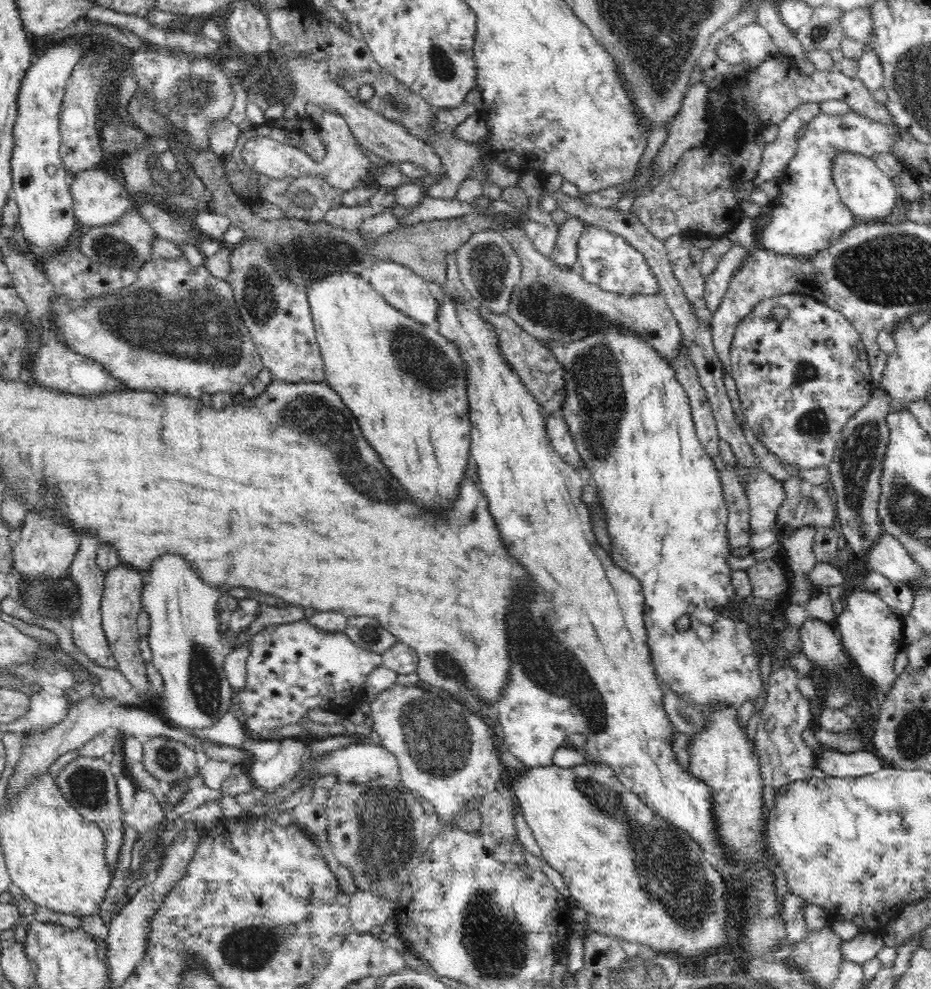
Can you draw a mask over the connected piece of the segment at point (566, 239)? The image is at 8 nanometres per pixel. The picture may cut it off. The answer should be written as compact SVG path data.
M568 216L566 222L558 226L559 235L550 256L551 262L555 262L563 268L564 266L571 270L574 268L576 258L578 258L578 241L584 230L584 224L584 221Z

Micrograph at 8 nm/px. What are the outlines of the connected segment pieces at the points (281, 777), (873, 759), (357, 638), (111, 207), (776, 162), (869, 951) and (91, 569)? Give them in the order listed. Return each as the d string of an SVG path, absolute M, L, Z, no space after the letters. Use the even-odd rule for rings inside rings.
M280 738L278 754L265 762L252 760L247 771L258 791L271 793L290 783L305 765L307 750L308 741L305 739Z
M826 746L816 752L817 767L827 776L836 778L860 778L882 770L884 764L873 751L843 753Z
M368 616L349 617L345 632L355 646L376 654L391 650L398 642L378 620Z
M99 166L78 172L69 181L70 193L74 200L75 218L84 226L84 229L112 224L126 211L131 210L132 196L128 194L125 186L118 183L113 175Z
M807 102L796 107L788 117L778 126L778 135L773 143L767 144L762 156L762 164L760 164L759 172L753 183L756 188L768 180L774 180L778 178L789 166L790 160L794 158L797 150L798 140L806 124L810 123L817 114L822 113L823 110L820 108L820 103Z
M860 931L852 940L842 942L842 960L863 965L866 960L877 959L878 951L883 946L880 933Z
M86 531L81 532L79 549L69 568L69 574L74 579L74 582L76 582L76 585L78 585L78 595L80 595L81 603L79 612L72 618L69 624L73 631L74 643L82 653L86 654L94 664L106 666L111 670L118 670L118 663L116 663L113 657L112 650L103 632L101 601L103 598L105 574L96 565L98 546L100 546L100 540L94 534L88 534Z

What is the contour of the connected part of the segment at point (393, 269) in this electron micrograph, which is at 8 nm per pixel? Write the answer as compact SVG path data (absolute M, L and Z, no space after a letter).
M377 261L370 269L372 271L369 281L372 288L378 294L381 294L390 306L424 326L437 328L439 325L437 321L439 302L435 300L434 295L432 295L431 290L421 276L392 261Z

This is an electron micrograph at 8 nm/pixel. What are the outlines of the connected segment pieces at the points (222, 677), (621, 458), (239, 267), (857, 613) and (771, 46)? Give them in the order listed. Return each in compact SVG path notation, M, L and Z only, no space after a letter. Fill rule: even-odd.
M164 554L155 558L149 566L149 573L144 575L141 596L144 611L150 620L148 642L152 651L151 662L160 672L164 682L164 690L160 693L162 698L160 712L182 729L210 728L229 709L233 690L227 680L224 664L228 654L236 648L232 640L238 635L224 628L224 619L217 612L216 606L223 593L218 586L206 584L196 574L192 564L180 554Z
M606 327L600 332L589 334L585 336L583 339L578 341L570 342L565 347L565 357L562 362L562 366L564 367L564 379L566 379L566 401L562 406L562 416L565 418L566 423L568 423L568 430L574 439L574 443L576 443L576 448L580 453L580 457L582 457L582 461L584 461L584 466L588 469L591 478L594 480L596 485L596 489L598 489L598 496L600 496L600 502L602 503L602 508L606 511L606 520L607 520L607 531L611 540L611 559L616 563L616 566L619 566L622 570L631 574L634 578L640 581L640 584L643 588L644 593L644 623L646 626L646 635L648 636L648 645L650 646L651 656L653 659L654 668L656 668L656 673L664 684L666 689L672 690L676 692L684 699L688 700L688 702L694 702L697 706L700 704L703 708L707 708L708 705L728 705L734 709L740 708L744 702L747 700L752 700L754 698L758 698L762 692L762 678L761 672L759 670L759 662L760 659L756 658L754 655L755 645L750 639L750 626L744 622L735 612L733 612L733 604L734 604L734 593L731 583L731 576L734 574L734 571L730 568L728 563L726 563L727 556L730 555L730 550L732 549L728 544L727 537L727 520L728 520L728 507L726 501L724 500L723 495L723 486L721 485L721 478L718 472L718 468L714 462L712 462L712 457L708 454L708 451L704 448L704 445L700 442L700 439L697 437L695 422L693 421L692 411L691 411L691 403L689 400L688 393L686 393L686 389L682 387L678 379L676 379L676 369L672 369L670 365L668 365L668 361L658 352L656 349L652 348L652 345L646 342L646 339L642 337L638 337L638 335L634 335L634 331L630 331L628 327L624 329L624 327ZM700 626L710 626L710 638L708 640L702 640L700 636L698 636L698 628Z
M245 238L231 247L230 274L225 281L232 287L237 309L247 326L257 353L275 380L282 382L325 382L325 368L315 335L307 293L280 275L269 260L269 251L258 239Z
M864 589L855 590L848 598L846 609L836 618L837 627L842 633L844 652L854 659L866 680L878 684L886 695L892 690L892 684L898 680L894 673L895 658L904 645L904 621L902 616L896 615L888 604L878 599L875 594Z
M757 22L738 29L733 37L743 46L748 71L755 71L755 68L766 62L777 52L777 45L772 35Z

